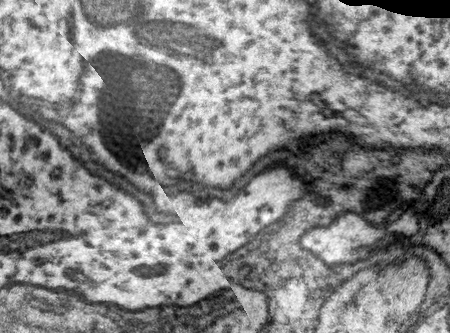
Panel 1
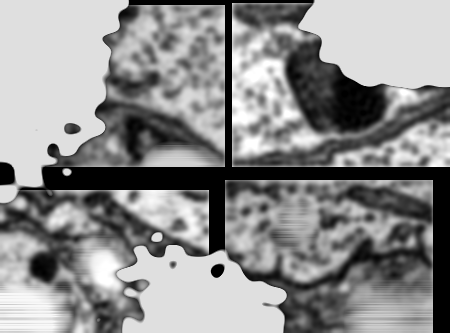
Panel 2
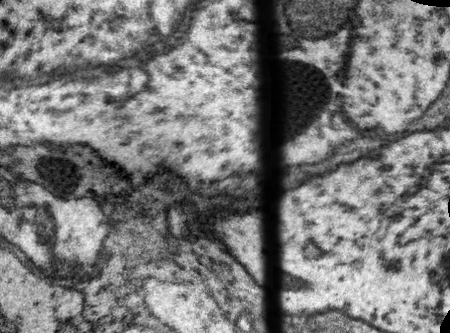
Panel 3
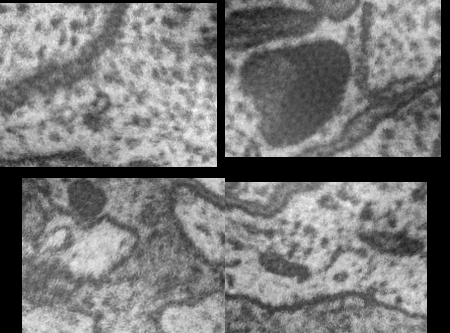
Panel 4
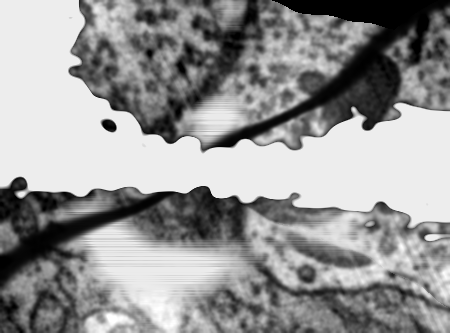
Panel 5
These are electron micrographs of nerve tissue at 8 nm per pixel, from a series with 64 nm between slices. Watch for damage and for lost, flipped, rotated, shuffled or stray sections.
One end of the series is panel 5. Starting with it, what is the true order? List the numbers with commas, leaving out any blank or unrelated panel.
5, 3, 4, 1, 2

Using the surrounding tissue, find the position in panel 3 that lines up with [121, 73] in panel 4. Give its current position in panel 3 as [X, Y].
[168, 60]

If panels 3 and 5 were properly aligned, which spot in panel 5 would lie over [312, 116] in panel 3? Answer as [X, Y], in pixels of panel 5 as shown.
[382, 113]

